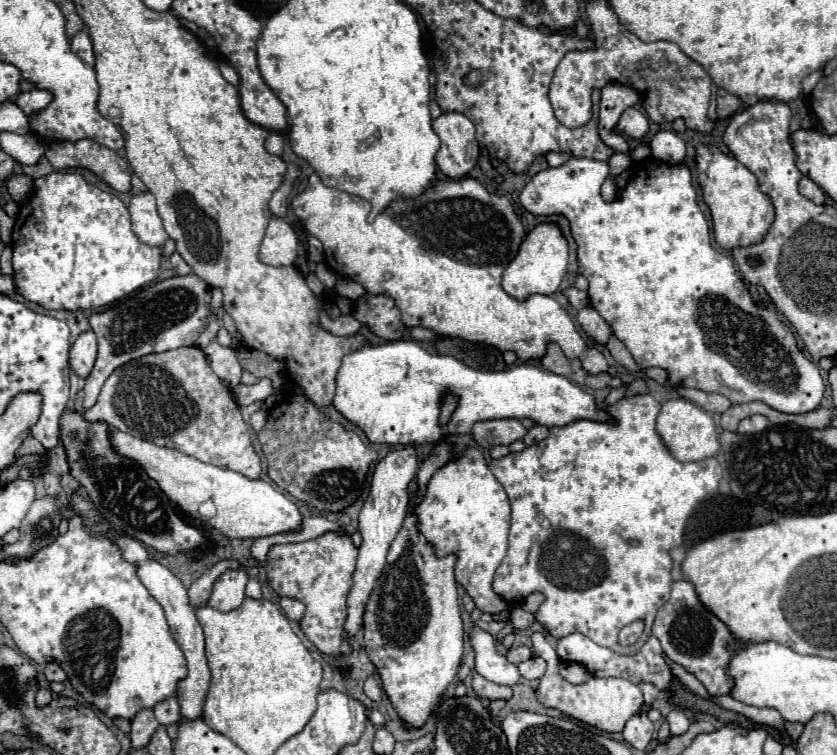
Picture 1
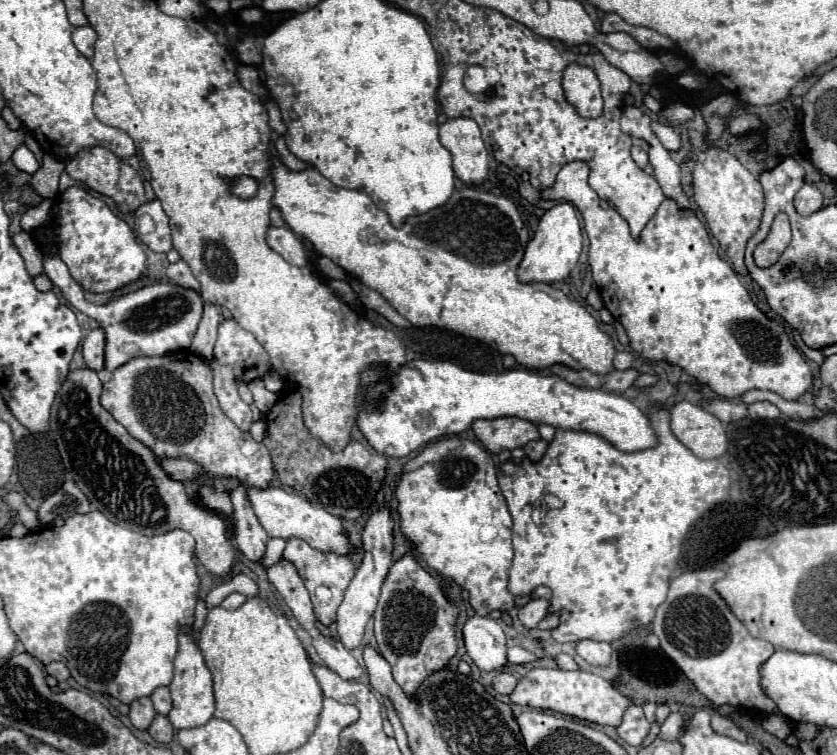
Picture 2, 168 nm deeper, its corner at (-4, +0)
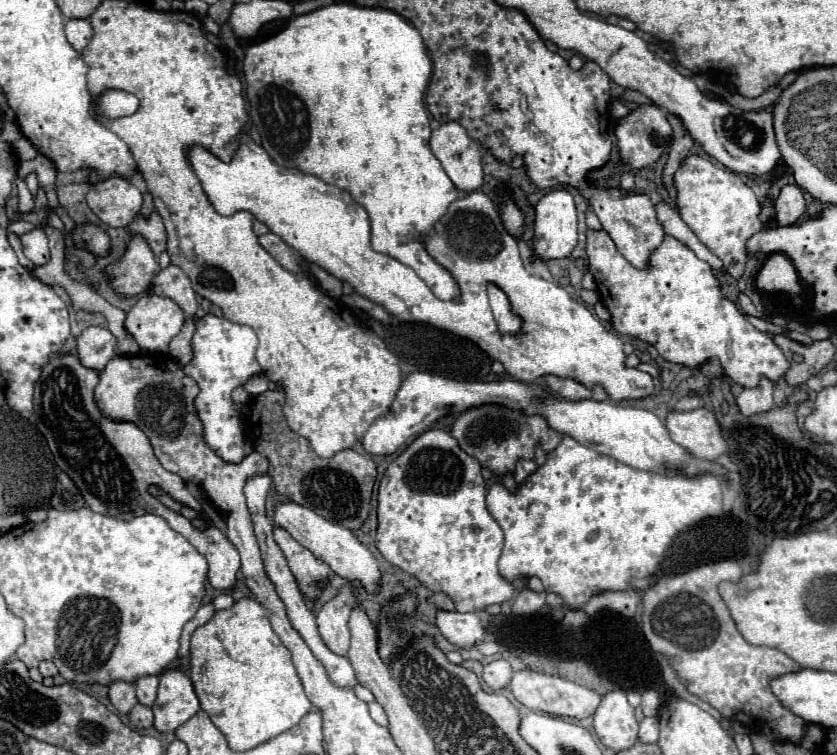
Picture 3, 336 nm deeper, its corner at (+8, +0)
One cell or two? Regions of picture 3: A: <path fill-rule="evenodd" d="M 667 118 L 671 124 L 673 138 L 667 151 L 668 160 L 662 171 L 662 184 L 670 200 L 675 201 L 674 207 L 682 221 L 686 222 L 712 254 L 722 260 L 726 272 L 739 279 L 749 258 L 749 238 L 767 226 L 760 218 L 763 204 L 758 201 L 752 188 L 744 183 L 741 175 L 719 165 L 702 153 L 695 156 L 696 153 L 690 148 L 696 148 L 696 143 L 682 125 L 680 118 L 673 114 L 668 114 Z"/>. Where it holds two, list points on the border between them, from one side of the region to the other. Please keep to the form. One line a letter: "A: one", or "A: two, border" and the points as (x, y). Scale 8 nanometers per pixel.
A: two, border (693, 153), (689, 154), (679, 164), (673, 174), (672, 183), (676, 192), (675, 200)

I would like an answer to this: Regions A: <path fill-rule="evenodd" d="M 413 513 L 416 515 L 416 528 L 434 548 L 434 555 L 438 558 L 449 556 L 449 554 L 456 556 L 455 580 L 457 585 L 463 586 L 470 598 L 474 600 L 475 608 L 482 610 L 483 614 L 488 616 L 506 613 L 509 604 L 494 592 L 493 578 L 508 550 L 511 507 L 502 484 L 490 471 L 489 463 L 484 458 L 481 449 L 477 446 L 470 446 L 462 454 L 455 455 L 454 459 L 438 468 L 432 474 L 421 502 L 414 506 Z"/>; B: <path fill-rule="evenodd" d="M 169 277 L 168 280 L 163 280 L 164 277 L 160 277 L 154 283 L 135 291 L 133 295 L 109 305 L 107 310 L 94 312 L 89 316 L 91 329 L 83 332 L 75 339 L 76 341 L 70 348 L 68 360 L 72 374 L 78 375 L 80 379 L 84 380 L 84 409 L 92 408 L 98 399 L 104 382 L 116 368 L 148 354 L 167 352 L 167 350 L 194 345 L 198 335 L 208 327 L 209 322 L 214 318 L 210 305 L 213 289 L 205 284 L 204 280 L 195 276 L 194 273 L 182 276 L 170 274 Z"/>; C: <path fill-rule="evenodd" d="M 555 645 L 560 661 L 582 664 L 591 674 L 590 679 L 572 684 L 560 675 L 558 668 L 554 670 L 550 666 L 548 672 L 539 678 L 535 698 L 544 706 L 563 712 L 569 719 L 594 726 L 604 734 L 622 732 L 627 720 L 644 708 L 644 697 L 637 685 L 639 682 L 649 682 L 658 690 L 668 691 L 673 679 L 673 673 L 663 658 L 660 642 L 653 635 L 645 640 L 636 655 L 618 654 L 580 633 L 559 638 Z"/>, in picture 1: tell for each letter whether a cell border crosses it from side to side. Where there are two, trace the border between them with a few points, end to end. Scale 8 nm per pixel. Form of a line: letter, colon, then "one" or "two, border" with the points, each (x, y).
A: one
B: two, border (91, 328), (96, 337), (96, 357), (93, 368), (84, 380)
C: two, border (591, 675), (624, 677), (636, 684)

